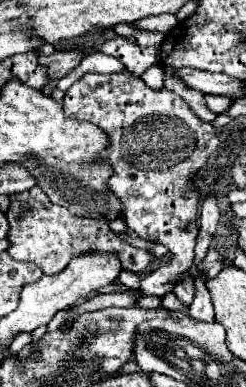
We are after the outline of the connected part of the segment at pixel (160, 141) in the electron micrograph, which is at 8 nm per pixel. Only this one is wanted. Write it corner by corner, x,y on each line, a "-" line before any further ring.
131,71
97,75
87,73
65,93
65,111
79,121
88,121
109,135
111,145
107,147
109,159
115,175
109,179
109,189
125,203
125,223
131,231
139,233
143,239
157,239
173,253
173,259
161,269
141,277
141,291
145,295
165,295
173,291
173,279
185,273
193,265
193,247
197,237
197,219
199,219
199,201
201,193
197,191
193,177
207,167
207,161
219,149
219,137
211,123
203,123
193,115
189,105
169,89
155,91
143,83
141,77

